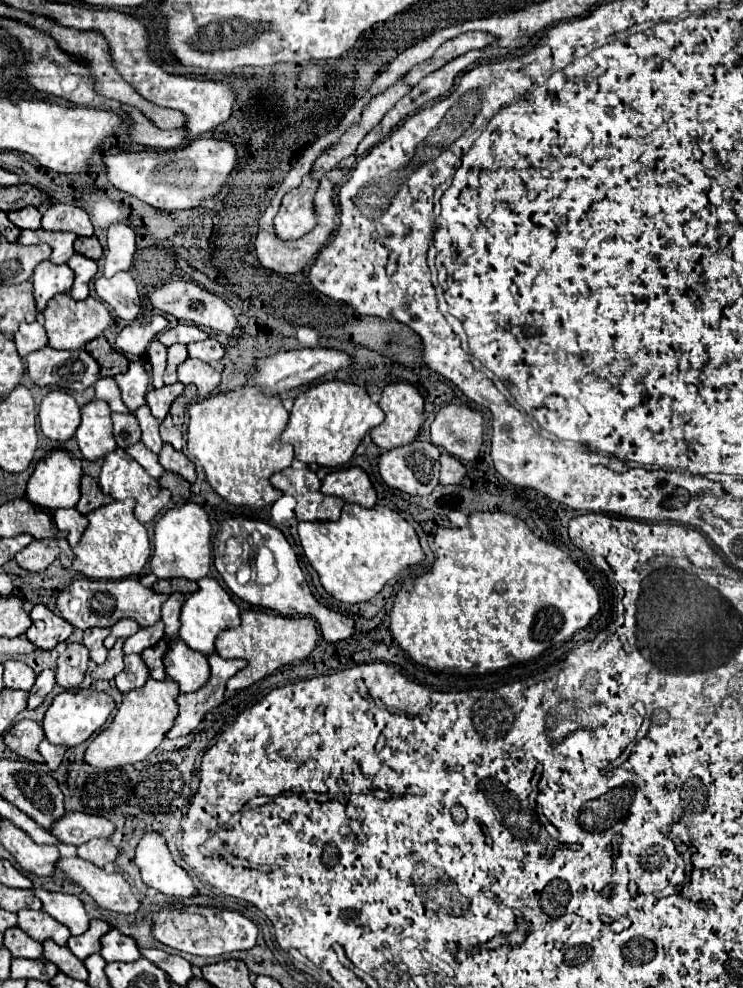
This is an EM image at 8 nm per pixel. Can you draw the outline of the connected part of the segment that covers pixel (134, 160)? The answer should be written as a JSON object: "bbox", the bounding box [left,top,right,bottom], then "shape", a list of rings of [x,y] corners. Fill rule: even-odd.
{"bbox":[103,138,237,212],"shape":[[[195,138],[185,146],[173,150],[145,150],[145,152],[123,152],[117,156],[105,156],[103,164],[107,180],[121,192],[135,196],[137,200],[165,212],[189,210],[201,204],[207,196],[215,196],[229,172],[235,168],[237,150],[225,140]]]}

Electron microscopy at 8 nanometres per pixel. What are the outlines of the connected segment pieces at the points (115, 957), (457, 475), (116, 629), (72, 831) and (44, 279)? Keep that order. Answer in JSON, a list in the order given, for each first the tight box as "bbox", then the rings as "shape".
[{"bbox":[101,930,139,962],"shape":[[[109,930],[107,934],[101,936],[101,956],[107,962],[133,962],[137,960],[139,954],[139,946],[135,944],[133,938],[123,936],[119,930]]]},{"bbox":[439,454,465,484],"shape":[[[441,454],[439,462],[441,462],[441,476],[439,476],[441,484],[459,484],[463,480],[465,466],[457,458],[449,454]]]},{"bbox":[105,620,139,648],"shape":[[[119,620],[117,624],[111,626],[111,634],[107,636],[105,640],[105,648],[113,648],[113,644],[119,640],[119,638],[129,638],[133,636],[135,632],[139,630],[139,624],[135,620]]]},{"bbox":[51,812,115,846],"shape":[[[67,812],[63,818],[59,818],[51,832],[63,844],[81,846],[93,838],[111,838],[115,832],[115,824],[103,816]]]},{"bbox":[33,262,73,312],"shape":[[[41,262],[33,272],[33,296],[37,310],[43,312],[47,302],[61,292],[69,292],[73,284],[73,274],[67,264],[55,266],[53,262]]]}]

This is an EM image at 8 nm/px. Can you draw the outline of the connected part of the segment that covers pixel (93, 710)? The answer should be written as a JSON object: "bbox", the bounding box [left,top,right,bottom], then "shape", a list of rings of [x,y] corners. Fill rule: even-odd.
{"bbox":[39,690,115,770],"shape":[[[65,690],[65,692],[57,694],[43,718],[43,730],[45,730],[47,740],[43,740],[39,744],[39,752],[45,758],[47,768],[55,770],[61,764],[63,754],[67,750],[63,746],[77,746],[77,744],[85,742],[87,738],[91,738],[93,734],[97,734],[101,730],[101,726],[107,722],[113,708],[115,708],[113,698],[99,690]],[[55,744],[61,744],[61,746],[55,746]]]}

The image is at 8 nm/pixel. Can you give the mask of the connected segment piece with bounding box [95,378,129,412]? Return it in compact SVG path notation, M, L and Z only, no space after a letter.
M101 378L95 384L95 398L105 400L113 412L129 412L127 406L123 406L119 386L117 386L117 382L113 378Z

